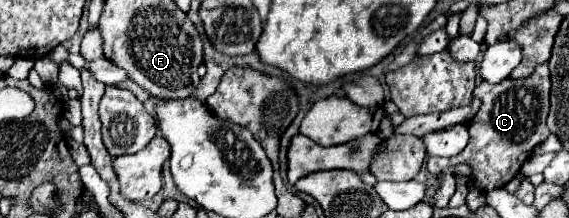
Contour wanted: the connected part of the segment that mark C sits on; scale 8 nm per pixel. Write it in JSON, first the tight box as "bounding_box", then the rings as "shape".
{"bounding_box":[427,67,549,191],"shape":[[[543,67],[533,75],[533,79],[503,79],[497,85],[487,85],[481,81],[473,95],[483,101],[477,115],[467,123],[469,127],[469,143],[467,147],[449,159],[429,159],[427,169],[433,175],[439,175],[445,167],[455,167],[459,163],[467,163],[473,167],[473,181],[467,181],[467,185],[479,185],[485,191],[499,189],[507,185],[521,169],[525,159],[531,155],[531,151],[543,143],[549,137],[549,129],[545,125],[547,113],[549,113],[549,69]]]}

